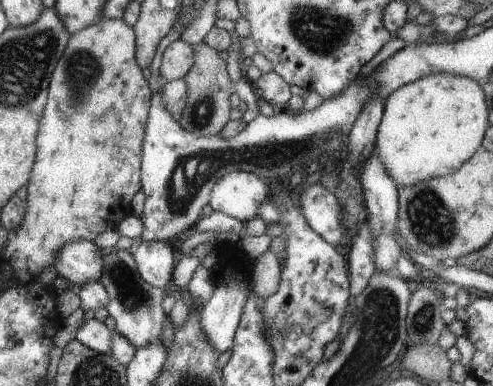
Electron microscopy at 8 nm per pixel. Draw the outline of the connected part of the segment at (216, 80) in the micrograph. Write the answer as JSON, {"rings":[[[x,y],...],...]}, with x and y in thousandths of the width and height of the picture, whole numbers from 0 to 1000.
{"rings":[[[418,114],[394,117],[394,158],[381,189],[371,199],[379,225],[373,277],[361,306],[363,326],[373,339],[385,342],[396,358],[442,347],[458,324],[467,298],[462,251],[473,241],[473,215],[465,210],[456,181],[456,158],[442,148],[436,127]]]}

